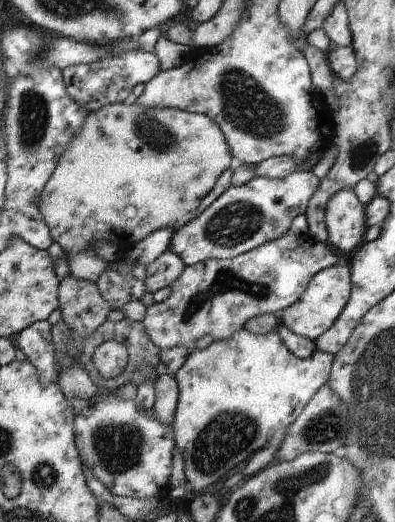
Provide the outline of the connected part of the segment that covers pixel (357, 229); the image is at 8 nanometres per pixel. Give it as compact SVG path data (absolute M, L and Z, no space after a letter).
M354 190L337 191L325 207L326 227L329 241L336 249L350 253L364 243L367 230L365 206L358 200Z

